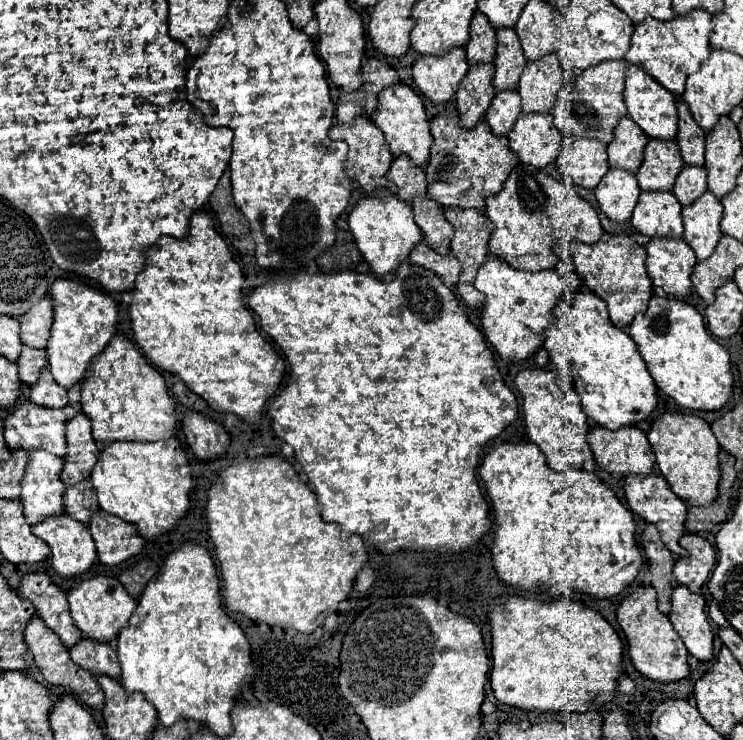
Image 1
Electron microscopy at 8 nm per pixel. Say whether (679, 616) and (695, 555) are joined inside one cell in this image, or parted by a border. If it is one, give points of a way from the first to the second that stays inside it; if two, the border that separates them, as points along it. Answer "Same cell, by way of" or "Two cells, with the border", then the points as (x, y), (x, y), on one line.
Two cells, with the border (674, 584), (687, 585), (690, 591), (693, 591), (694, 593), (700, 592)

